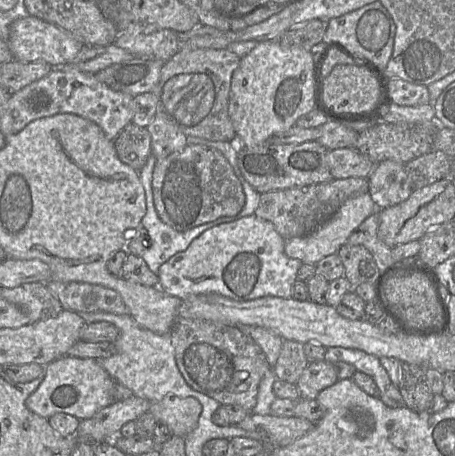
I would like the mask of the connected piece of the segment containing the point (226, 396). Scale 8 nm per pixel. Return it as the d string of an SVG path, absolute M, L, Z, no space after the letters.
M177 317L170 332L176 365L187 384L221 405L237 404L253 412L259 384L272 369L264 351L253 338L237 327L211 321Z

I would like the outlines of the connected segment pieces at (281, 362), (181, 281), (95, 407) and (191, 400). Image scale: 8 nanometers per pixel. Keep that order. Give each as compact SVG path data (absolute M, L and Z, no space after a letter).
M283 340L280 355L273 372L277 379L297 384L308 365L303 344L293 340Z
M255 215L213 226L195 238L186 250L174 254L160 266L157 272L158 287L181 300L209 293L217 293L237 301L254 300L265 296L292 298L297 272L303 262L285 254L285 241L271 222Z
M66 355L45 366L44 372L43 382L26 399L27 408L43 418L49 419L57 413L66 413L79 420L85 420L117 402L115 401L116 382L99 360Z
M165 396L158 402L152 402L149 412L154 415L158 422L165 424L173 435L184 438L196 428L202 412L202 405L194 397Z

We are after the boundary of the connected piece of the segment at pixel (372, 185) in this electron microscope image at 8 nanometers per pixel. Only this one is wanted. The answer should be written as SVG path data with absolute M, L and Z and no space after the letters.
M384 160L376 164L367 179L369 194L377 209L399 204L412 193L405 164L399 162Z

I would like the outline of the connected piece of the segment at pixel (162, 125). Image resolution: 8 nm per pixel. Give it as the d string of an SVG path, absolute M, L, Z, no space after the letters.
M156 113L147 129L151 134L152 154L157 159L163 159L187 146L187 136L162 113Z

